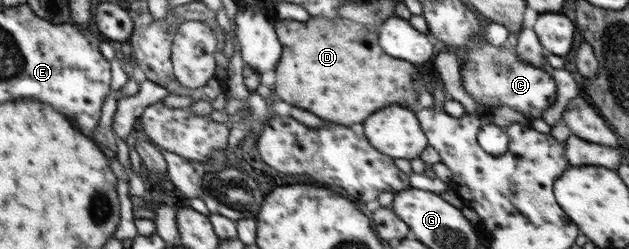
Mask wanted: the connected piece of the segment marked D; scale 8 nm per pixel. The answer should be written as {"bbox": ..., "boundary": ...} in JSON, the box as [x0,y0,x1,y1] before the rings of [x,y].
{"bbox":[274,16,414,128],"boundary":[[[312,16],[306,22],[276,19],[276,30],[280,30],[280,42],[284,42],[284,58],[280,59],[280,66],[275,66],[274,92],[280,96],[282,102],[292,106],[304,108],[314,112],[322,120],[330,120],[342,126],[356,126],[359,128],[366,116],[374,110],[396,104],[414,110],[414,90],[410,88],[410,78],[414,78],[414,63],[398,58],[388,58],[379,46],[378,30],[366,30],[358,22],[338,16],[335,20]]]}

